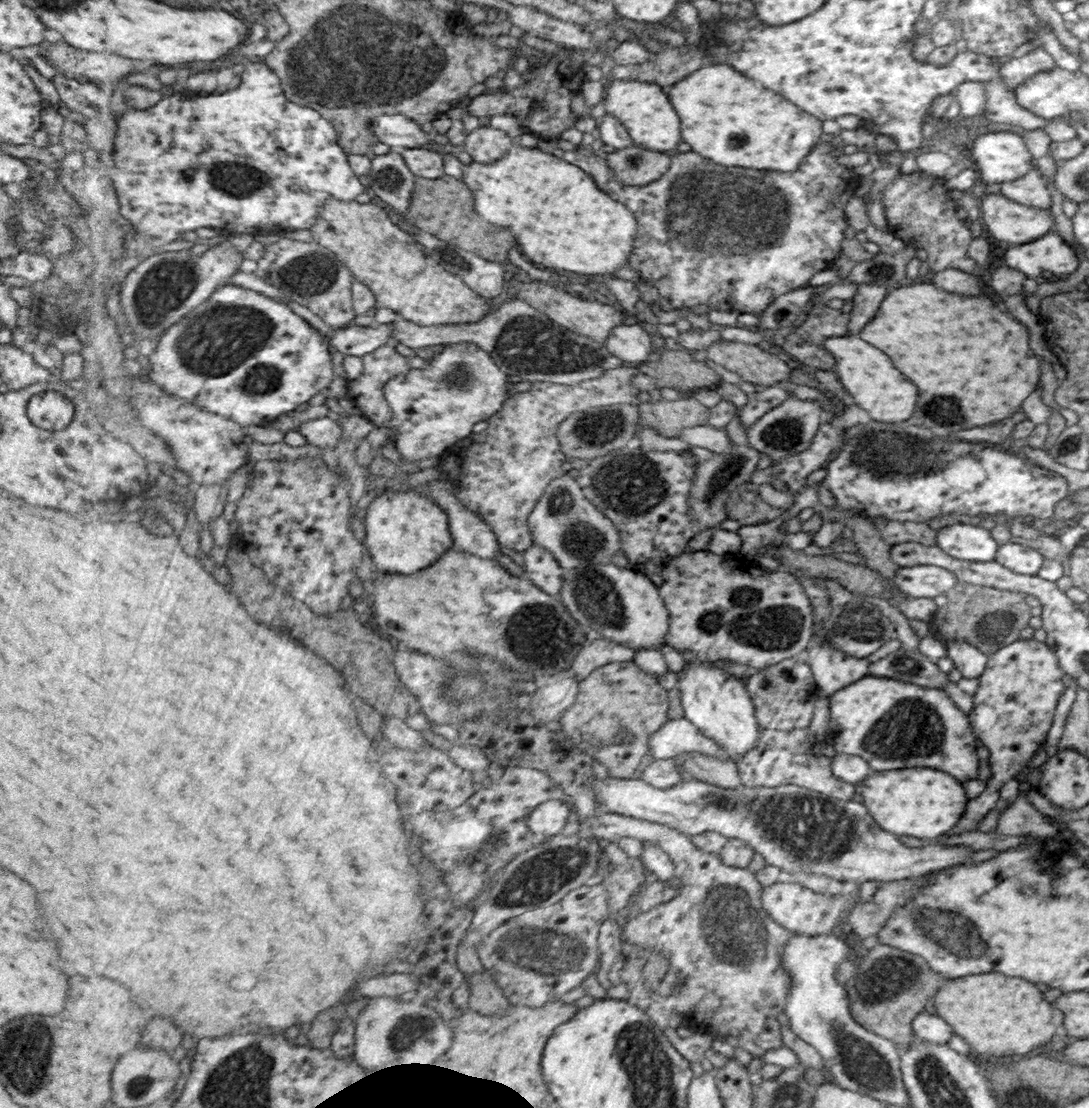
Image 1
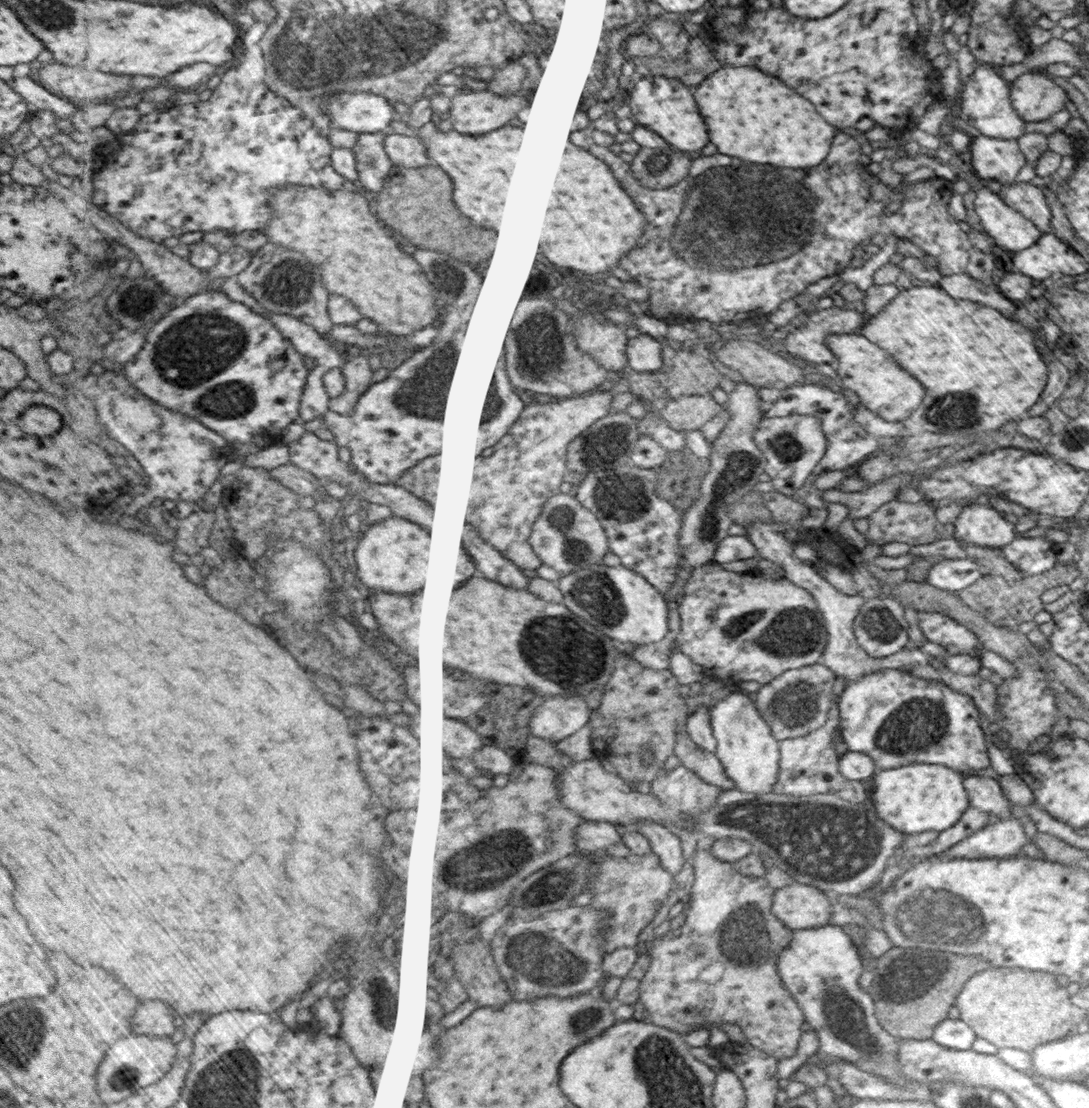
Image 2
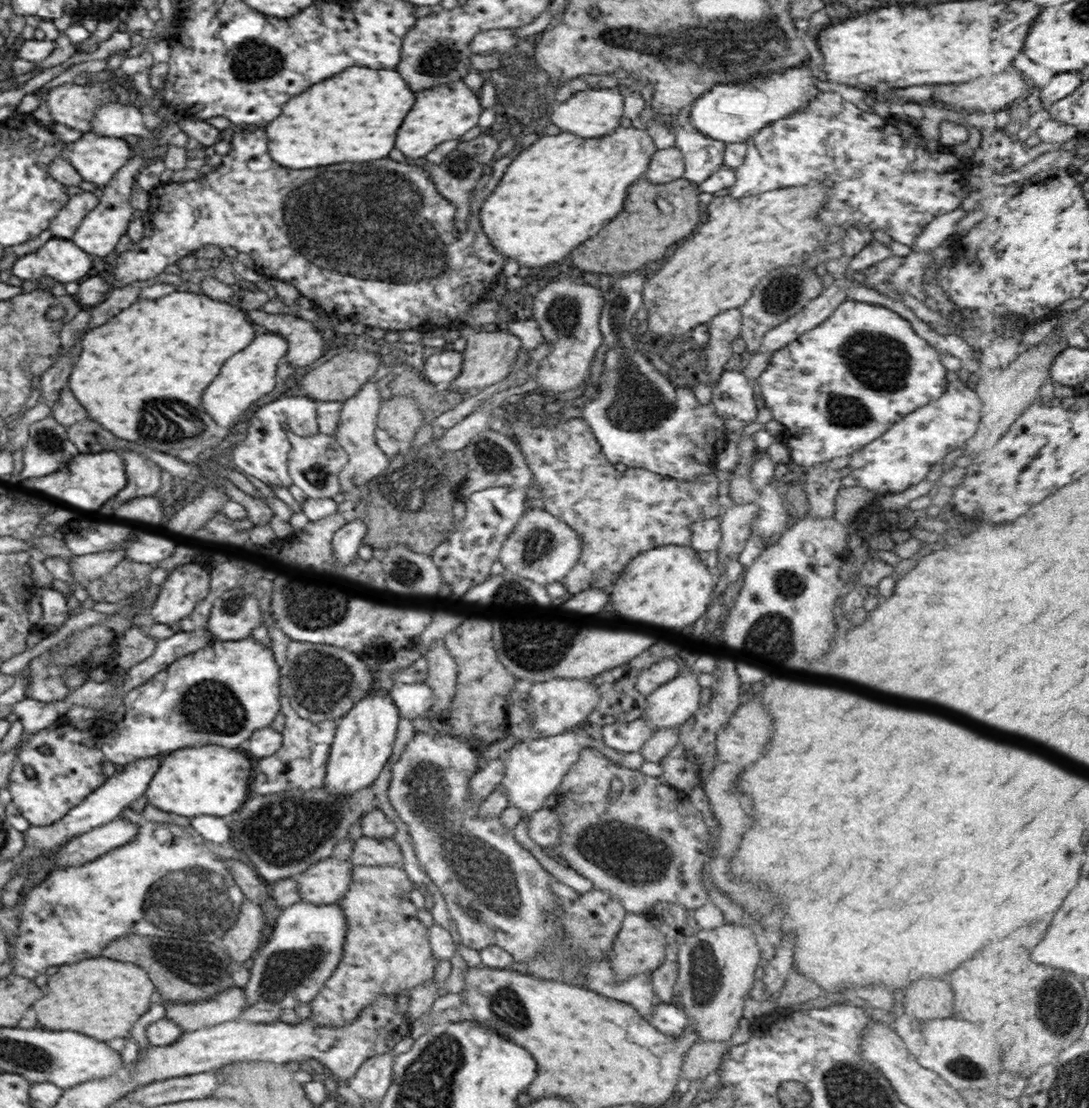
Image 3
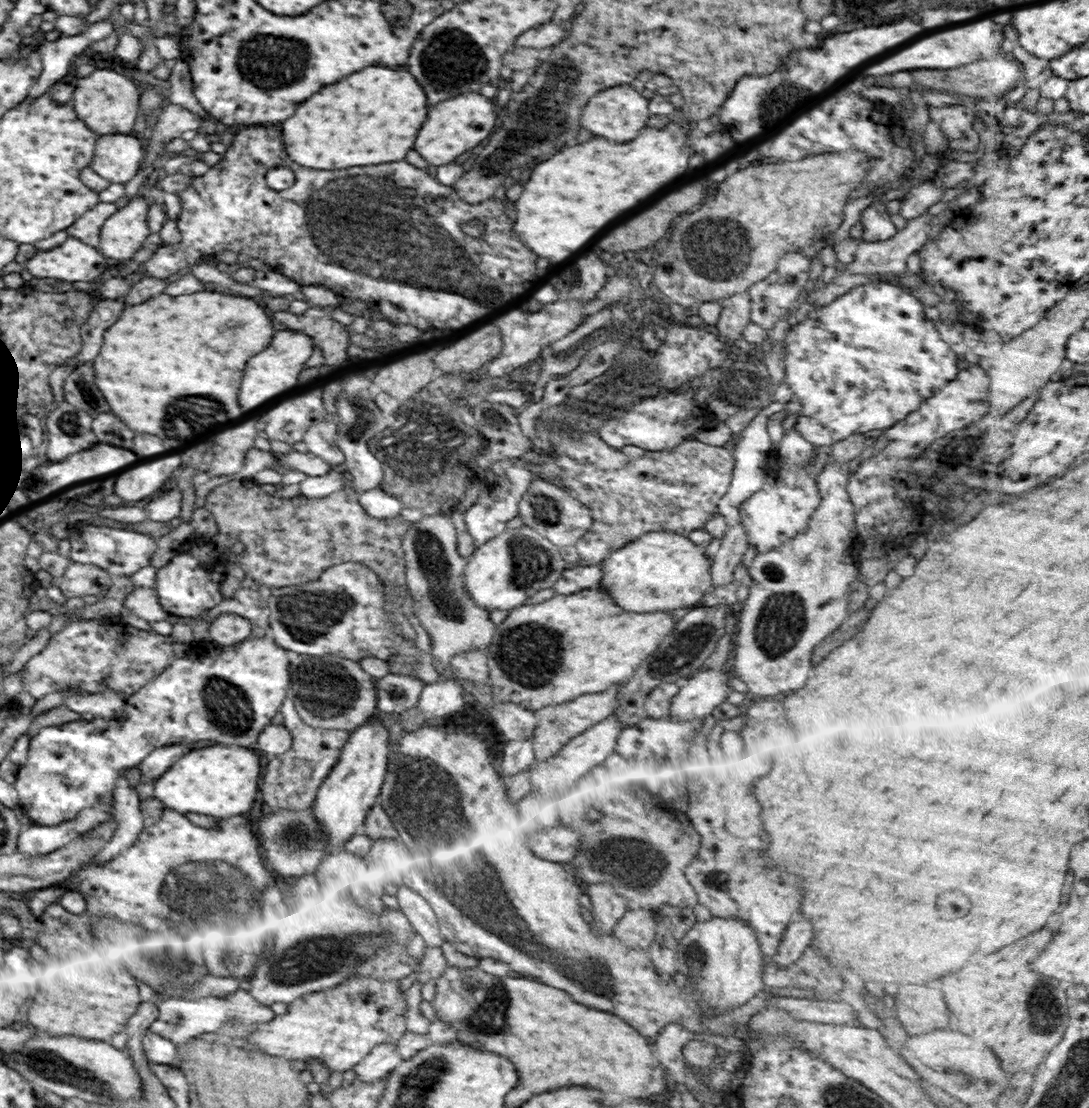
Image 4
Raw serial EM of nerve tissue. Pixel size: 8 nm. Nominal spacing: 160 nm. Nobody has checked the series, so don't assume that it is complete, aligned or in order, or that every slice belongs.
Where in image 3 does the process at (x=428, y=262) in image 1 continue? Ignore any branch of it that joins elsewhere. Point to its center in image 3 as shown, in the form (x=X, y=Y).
(x=714, y=271)

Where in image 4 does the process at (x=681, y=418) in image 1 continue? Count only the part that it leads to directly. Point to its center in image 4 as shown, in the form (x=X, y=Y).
(x=404, y=372)

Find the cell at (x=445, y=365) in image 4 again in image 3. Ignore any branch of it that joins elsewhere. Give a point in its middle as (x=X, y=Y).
(x=487, y=358)

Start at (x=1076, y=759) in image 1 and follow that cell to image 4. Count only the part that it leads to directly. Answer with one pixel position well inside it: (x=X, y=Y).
(x=220, y=695)

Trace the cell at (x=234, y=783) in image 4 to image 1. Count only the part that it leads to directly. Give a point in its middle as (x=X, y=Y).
(x=919, y=803)

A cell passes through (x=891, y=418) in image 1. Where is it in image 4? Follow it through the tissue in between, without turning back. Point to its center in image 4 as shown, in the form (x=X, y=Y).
(x=270, y=374)

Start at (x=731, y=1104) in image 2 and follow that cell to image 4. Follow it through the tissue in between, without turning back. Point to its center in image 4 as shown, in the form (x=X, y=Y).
(x=381, y=1059)

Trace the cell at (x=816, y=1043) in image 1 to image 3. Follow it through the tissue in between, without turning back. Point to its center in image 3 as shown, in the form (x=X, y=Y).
(x=307, y=942)

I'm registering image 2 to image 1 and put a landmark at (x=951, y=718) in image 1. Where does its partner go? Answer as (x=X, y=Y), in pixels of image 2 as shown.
(x=965, y=714)

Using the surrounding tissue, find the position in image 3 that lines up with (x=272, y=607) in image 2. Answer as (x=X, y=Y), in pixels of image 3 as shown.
(x=800, y=629)

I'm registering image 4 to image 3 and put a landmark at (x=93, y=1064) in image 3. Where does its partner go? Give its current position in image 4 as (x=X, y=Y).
(x=83, y=1065)

